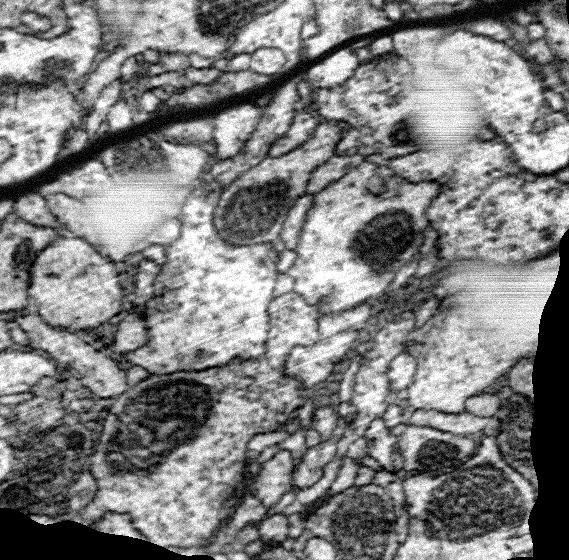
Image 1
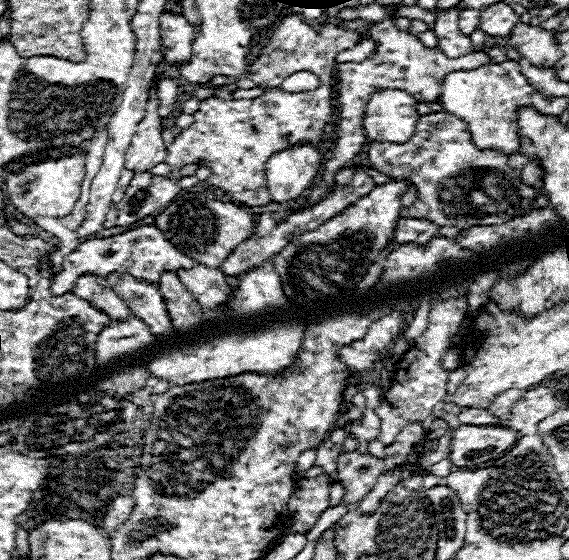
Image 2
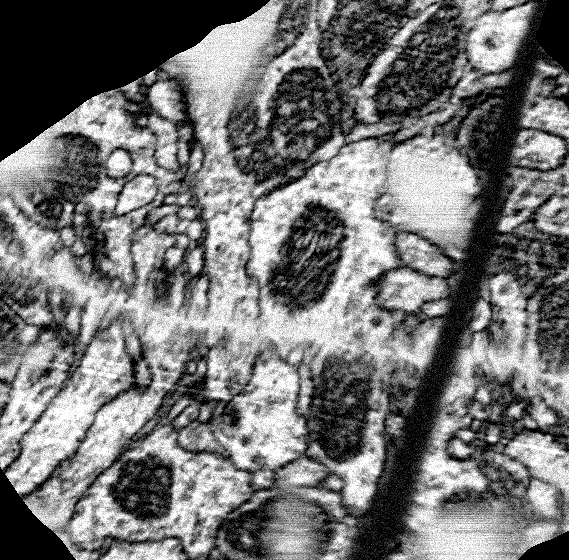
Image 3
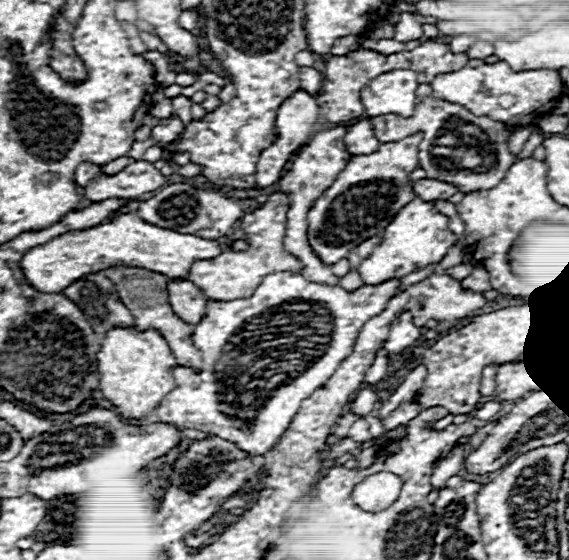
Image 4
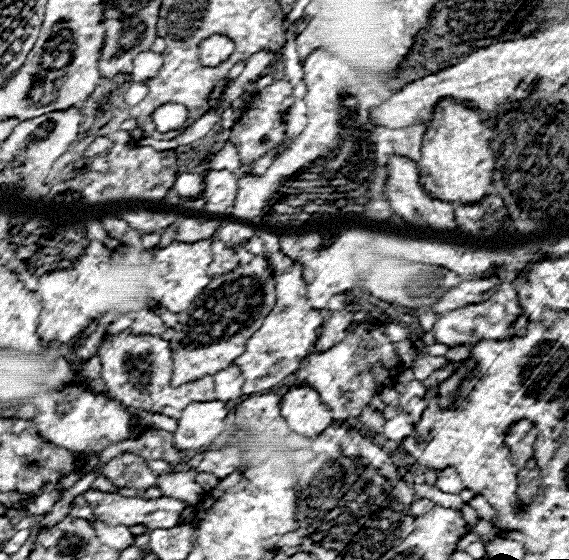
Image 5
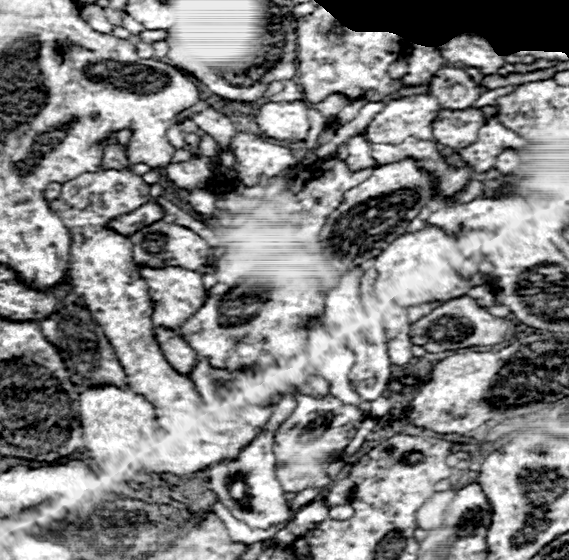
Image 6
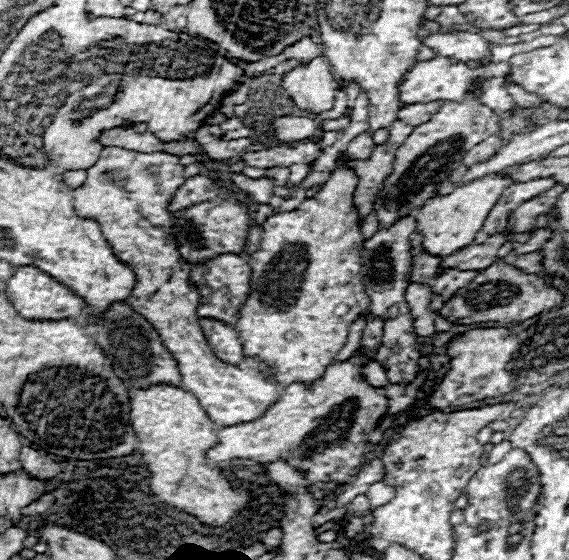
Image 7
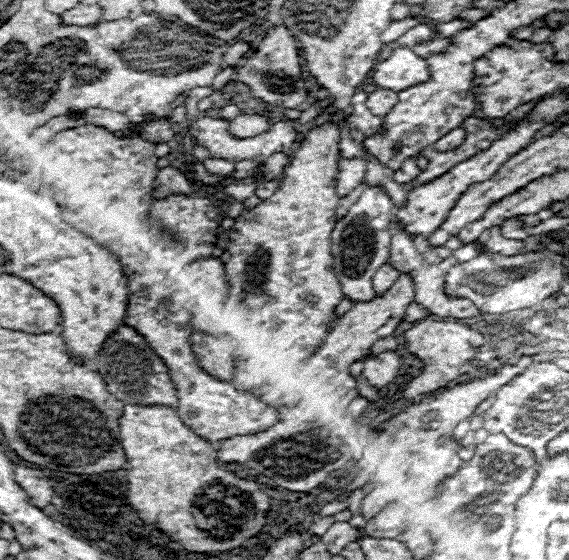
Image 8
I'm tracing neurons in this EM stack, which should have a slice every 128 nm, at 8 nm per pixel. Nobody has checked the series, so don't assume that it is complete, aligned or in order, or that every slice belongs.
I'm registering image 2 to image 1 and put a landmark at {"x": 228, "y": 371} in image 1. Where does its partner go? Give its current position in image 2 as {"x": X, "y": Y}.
{"x": 265, "y": 369}

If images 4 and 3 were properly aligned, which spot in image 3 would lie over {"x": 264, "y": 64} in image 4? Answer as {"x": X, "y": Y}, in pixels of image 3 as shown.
{"x": 431, "y": 474}

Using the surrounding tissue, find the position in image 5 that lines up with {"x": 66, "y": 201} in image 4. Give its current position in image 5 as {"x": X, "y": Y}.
{"x": 530, "y": 299}

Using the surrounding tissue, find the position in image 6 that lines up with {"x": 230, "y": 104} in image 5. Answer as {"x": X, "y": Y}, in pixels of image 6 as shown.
{"x": 351, "y": 465}

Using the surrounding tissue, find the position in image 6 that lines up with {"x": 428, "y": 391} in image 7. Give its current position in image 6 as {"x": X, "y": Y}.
{"x": 397, "y": 416}

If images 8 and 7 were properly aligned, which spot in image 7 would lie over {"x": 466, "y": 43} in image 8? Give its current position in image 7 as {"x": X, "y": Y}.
{"x": 495, "y": 53}

